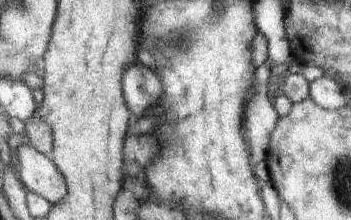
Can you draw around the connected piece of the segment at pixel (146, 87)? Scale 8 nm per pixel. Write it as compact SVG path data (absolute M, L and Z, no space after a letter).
M134 63L126 68L121 76L124 99L131 115L146 113L152 103L160 99L160 81L152 69L142 63Z

